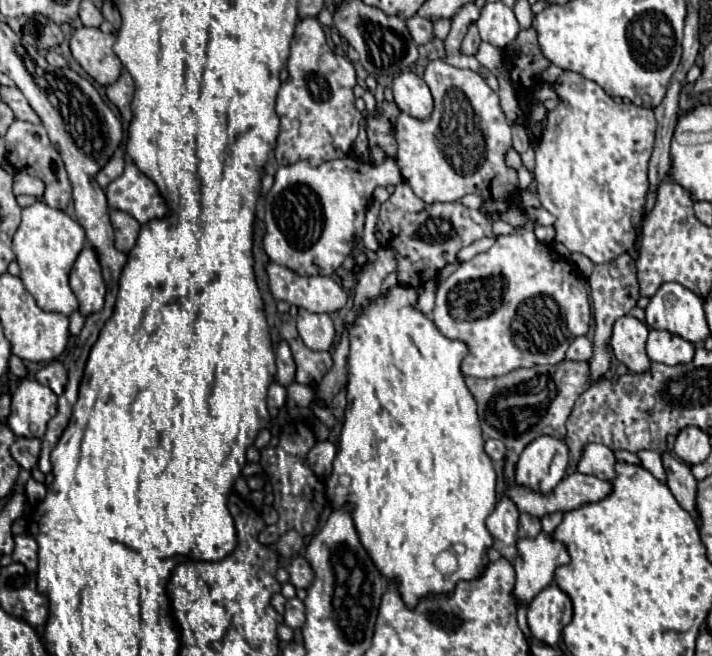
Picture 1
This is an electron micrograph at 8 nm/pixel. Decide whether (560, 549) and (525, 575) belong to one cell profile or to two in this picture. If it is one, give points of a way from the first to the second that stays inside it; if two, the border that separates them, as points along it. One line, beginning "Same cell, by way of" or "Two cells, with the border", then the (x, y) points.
Same cell, by way of (543, 555)

